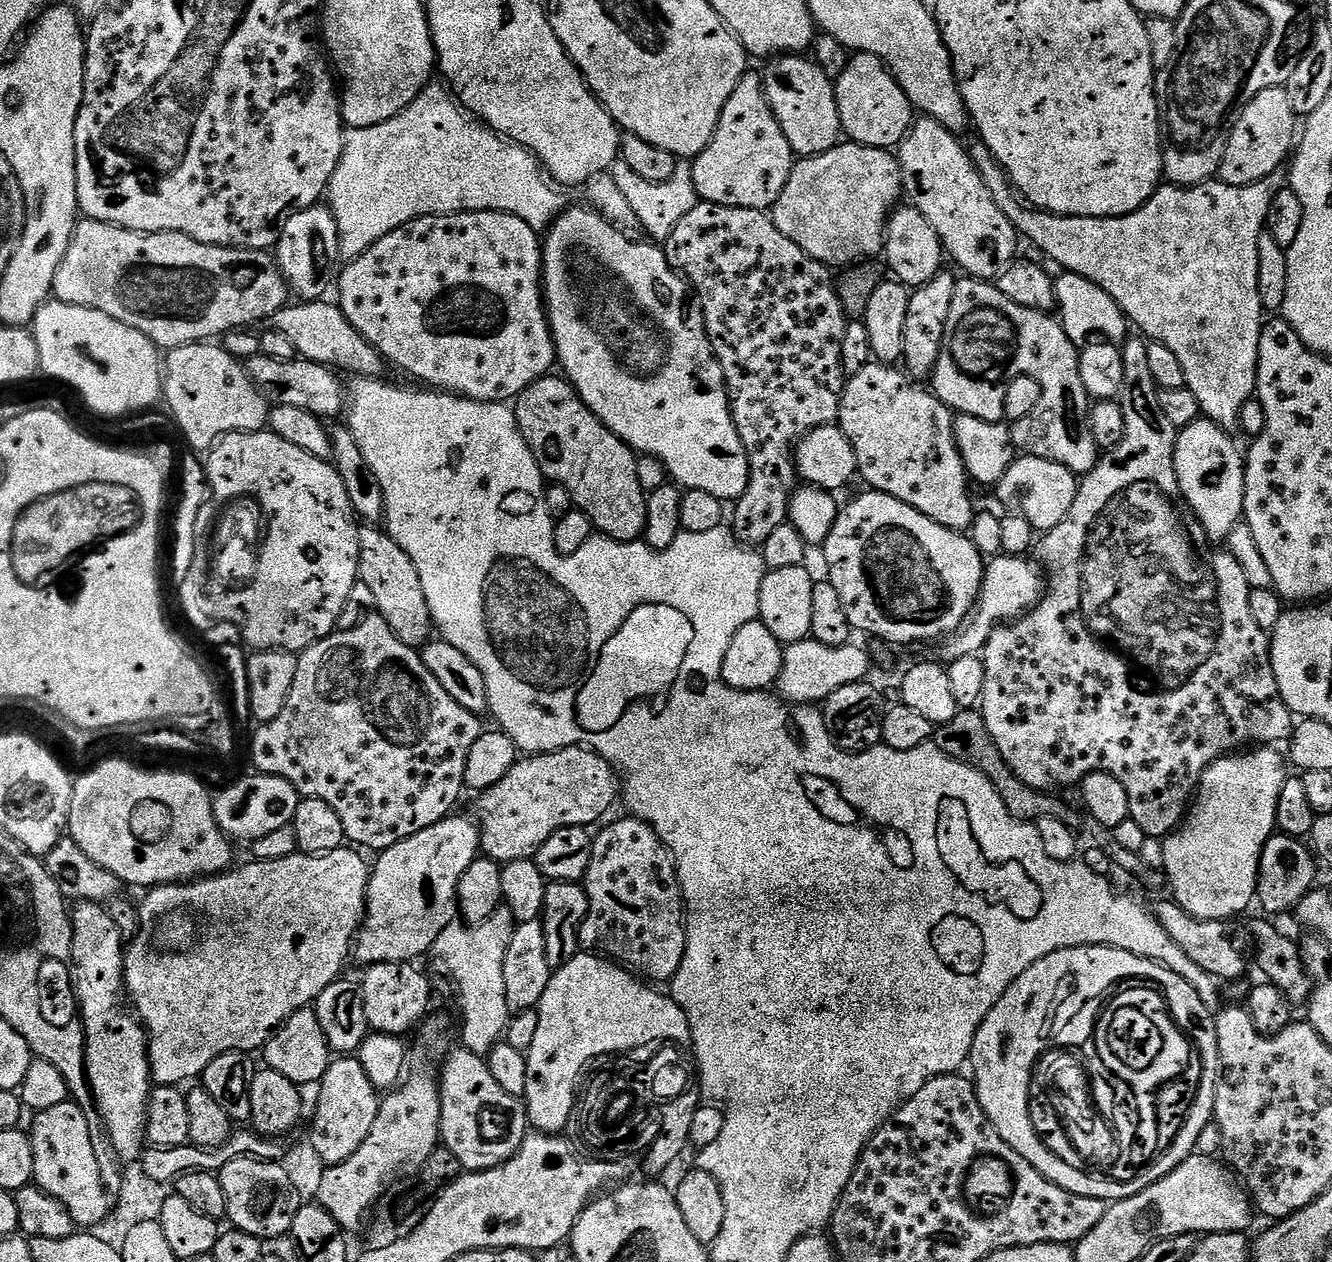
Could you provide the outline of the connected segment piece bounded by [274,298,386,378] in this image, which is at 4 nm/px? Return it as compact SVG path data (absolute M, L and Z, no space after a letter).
M321 298L289 303L285 308L276 312L275 331L286 334L290 346L294 346L297 357L326 364L333 370L342 368L346 372L354 372L352 374L358 378L383 377L384 368L386 369L383 354L374 346L370 346L370 342L366 342L366 338L362 338L362 334L358 334L354 326L350 326L339 303L327 304L326 301L327 299Z

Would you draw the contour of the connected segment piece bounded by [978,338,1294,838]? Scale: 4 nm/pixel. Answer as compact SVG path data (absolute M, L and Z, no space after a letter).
M1129 338L1122 345L1124 373L1118 403L1126 418L1126 434L1118 446L1107 449L1097 459L1096 465L1089 472L1083 473L1076 490L1074 506L1070 506L1067 518L1039 537L1038 560L1046 573L1047 591L1032 611L1024 613L1018 620L997 626L990 634L982 653L986 682L982 686L978 711L984 717L986 730L990 730L990 738L994 738L994 746L998 746L1010 770L1026 786L1060 790L1056 788L1079 785L1080 781L1095 772L1109 772L1118 778L1118 782L1122 782L1122 786L1126 786L1126 794L1130 798L1128 815L1131 820L1138 822L1138 826L1142 826L1149 838L1164 838L1180 827L1199 789L1204 771L1214 761L1249 746L1283 745L1292 735L1294 714L1286 706L1274 678L1269 633L1264 632L1258 622L1254 622L1250 610L1253 588L1248 584L1246 570L1238 566L1238 558L1234 558L1227 547L1217 546L1209 540L1206 530L1196 521L1192 507L1184 500L1178 486L1174 470L1178 430L1170 426L1166 414L1162 414L1154 374L1150 374L1150 366L1146 366L1149 341L1139 339Z

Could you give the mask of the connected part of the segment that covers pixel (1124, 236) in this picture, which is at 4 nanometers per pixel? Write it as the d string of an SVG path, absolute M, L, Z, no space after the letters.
M979 138L973 140L973 144L969 143L967 145L968 156L972 159L972 165L980 171L982 182L986 182L986 190L990 190L990 198L994 198L995 204L998 205L998 210L1002 210L1002 214L1006 214L1006 218L1010 218L1010 222L1016 227L1017 233L1023 239L1025 236L1034 247L1041 248L1054 263L1061 264L1059 267L1063 271L1078 274L1082 278L1094 282L1102 290L1106 290L1106 294L1110 294L1110 298L1114 298L1114 302L1118 302L1118 306L1124 311L1129 321L1135 327L1137 324L1145 332L1141 333L1149 341L1165 344L1178 357L1178 363L1182 365L1182 371L1186 374L1184 387L1190 389L1194 394L1194 398L1198 398L1198 406L1201 413L1222 429L1235 429L1240 419L1242 406L1246 406L1246 402L1253 399L1256 394L1258 342L1266 323L1266 313L1262 306L1262 298L1258 294L1258 238L1266 231L1268 215L1270 214L1270 202L1274 202L1274 194L1278 194L1278 190L1285 187L1285 177L1283 180L1283 175L1280 174L1267 176L1250 186L1230 186L1216 178L1209 180L1206 184L1161 186L1157 188L1155 194L1137 212L1131 212L1125 216L1107 216L1106 218L1056 216L1053 212L1045 212L1043 208L1034 208L1025 203L1018 195L1016 189L1012 187L1012 180L1009 178L1008 172L996 161L994 154L984 145L983 140Z

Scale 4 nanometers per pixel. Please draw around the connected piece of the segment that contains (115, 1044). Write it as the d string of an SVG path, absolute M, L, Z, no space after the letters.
M80 902L71 909L72 917L72 983L76 989L78 1012L84 1030L84 1065L88 1071L88 1085L96 1099L96 1108L104 1119L111 1142L121 1162L139 1161L146 1147L146 1118L148 1093L152 1091L152 1066L148 1059L148 1033L144 1025L126 1007L124 986L124 954L126 940L120 936L110 918L107 907L100 902Z

